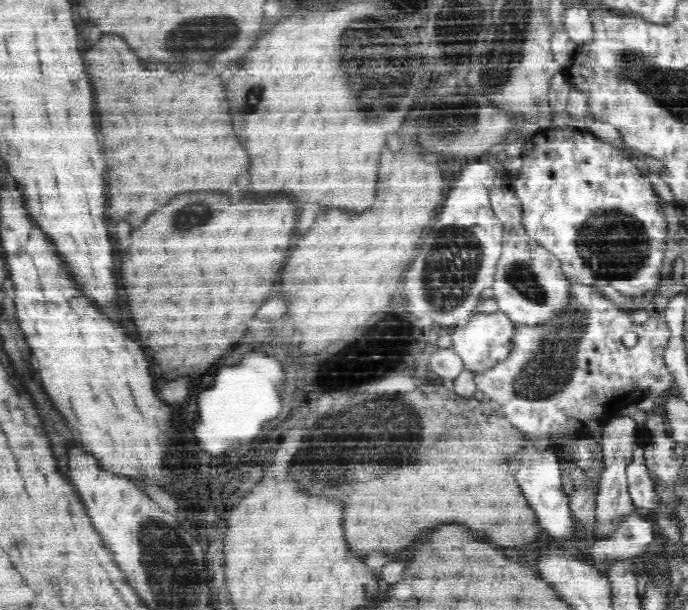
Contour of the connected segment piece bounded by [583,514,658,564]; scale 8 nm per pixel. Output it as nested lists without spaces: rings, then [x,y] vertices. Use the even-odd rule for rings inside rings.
[[[632,514],[616,536],[610,540],[598,540],[583,547],[588,555],[588,561],[606,563],[612,559],[636,557],[646,552],[647,545],[658,538],[657,524],[648,516]]]

